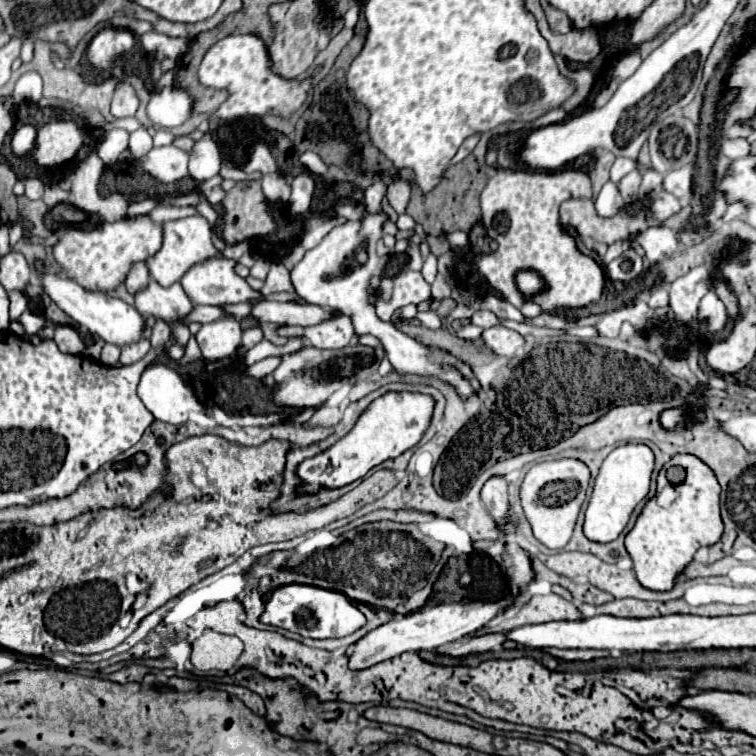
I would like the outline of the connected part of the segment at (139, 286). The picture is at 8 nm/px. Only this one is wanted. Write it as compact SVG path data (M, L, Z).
M145 262L131 264L131 270L129 270L127 278L125 278L127 292L129 292L129 294L135 294L135 292L143 290L147 284L149 284L149 270L147 270L147 264L145 264Z

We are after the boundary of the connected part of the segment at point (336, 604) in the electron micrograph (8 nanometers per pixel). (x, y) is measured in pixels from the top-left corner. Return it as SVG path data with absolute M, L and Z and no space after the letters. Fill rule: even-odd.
M287 584L277 588L271 598L265 602L265 612L261 616L261 622L287 628L291 632L297 632L307 638L341 638L365 624L365 616L349 604L349 598L333 592L323 590L317 586L303 586L303 584Z

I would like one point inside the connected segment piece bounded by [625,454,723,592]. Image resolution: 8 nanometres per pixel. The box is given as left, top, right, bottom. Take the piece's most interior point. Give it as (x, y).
(663, 541)

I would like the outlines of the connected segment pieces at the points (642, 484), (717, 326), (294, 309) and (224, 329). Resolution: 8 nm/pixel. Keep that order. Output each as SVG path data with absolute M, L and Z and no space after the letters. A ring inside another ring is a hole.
M645 444L617 446L605 458L605 462L595 478L589 506L585 510L583 532L591 542L599 542L599 544L613 542L627 528L635 506L649 494L651 472L653 472L653 452Z
M707 292L707 296L701 300L699 304L699 320L705 322L709 326L711 332L721 330L725 326L727 314L725 314L725 306L723 302L715 296L715 292Z
M265 298L251 302L251 316L257 322L275 322L289 326L313 326L331 318L331 314L321 306L289 304L289 302L275 302Z
M225 316L217 322L201 324L197 332L197 344L201 348L203 360L215 362L231 356L241 344L241 326L235 316Z

